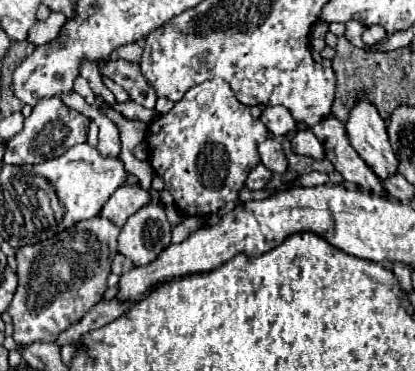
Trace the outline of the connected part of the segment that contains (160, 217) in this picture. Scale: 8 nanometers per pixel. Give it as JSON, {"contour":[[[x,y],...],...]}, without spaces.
{"contour":[[[148,203],[136,211],[118,235],[118,251],[134,265],[150,263],[170,245],[172,225],[160,205]]]}

